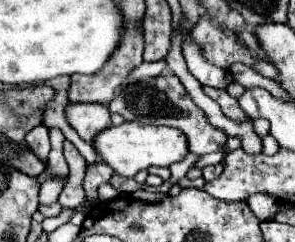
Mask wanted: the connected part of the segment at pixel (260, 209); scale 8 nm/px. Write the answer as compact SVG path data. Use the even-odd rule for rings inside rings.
M255 193L247 199L249 203L249 209L253 211L253 215L259 219L259 221L267 221L267 219L273 219L279 211L279 203L275 197L267 195L267 193Z

